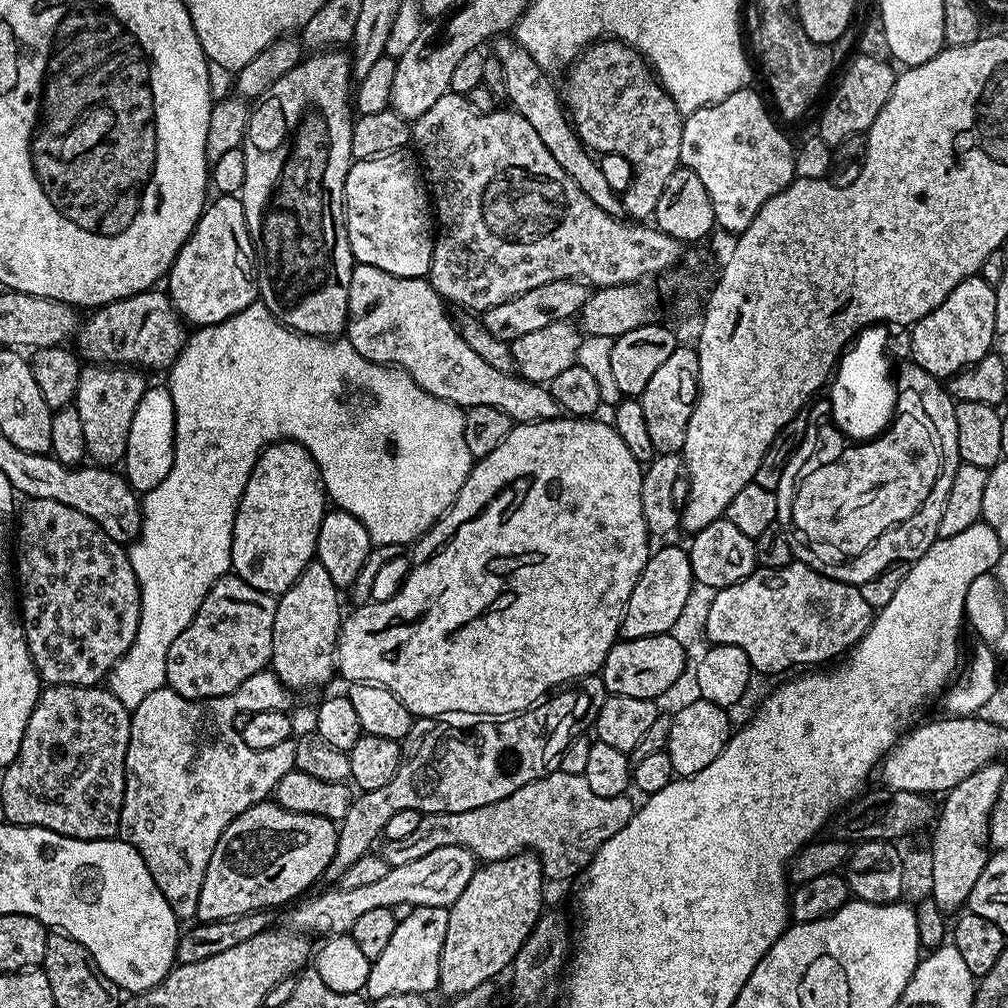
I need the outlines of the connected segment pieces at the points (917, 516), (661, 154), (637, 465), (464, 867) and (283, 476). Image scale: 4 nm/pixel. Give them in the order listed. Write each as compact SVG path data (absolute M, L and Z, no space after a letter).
M908 362L903 366L905 366L905 368L902 369L901 372L898 372L898 379L896 380L896 410L891 423L894 425L894 430L889 430L887 427L879 436L873 436L870 440L870 448L867 448L863 442L845 443L844 449L842 449L841 452L835 452L834 458L828 462L828 480L818 480L818 482L822 482L822 488L818 488L820 492L810 494L810 496L800 494L800 490L804 490L804 480L796 480L796 478L798 478L796 462L788 462L786 470L784 471L783 481L785 482L785 486L781 487L779 491L776 492L779 523L790 533L795 547L797 549L805 548L805 550L813 556L811 559L815 561L817 565L830 570L831 575L835 576L836 579L857 586L864 584L870 578L879 576L880 573L885 571L889 566L895 565L892 564L895 560L906 559L905 561L907 561L909 559L908 551L910 551L915 544L917 548L915 551L922 554L936 541L936 539L938 539L936 531L938 530L938 522L942 522L942 506L946 506L946 494L950 494L950 482L954 482L954 470L957 464L961 463L960 455L958 454L956 404L954 403L953 397L950 395L947 387L945 387L937 377L930 375L928 372L923 372L917 364Z
M601 38L588 45L566 69L568 77L562 84L562 100L566 105L567 115L585 148L596 154L609 152L622 154L632 167L632 181L627 192L622 196L622 208L629 212L631 219L644 222L655 217L658 198L670 182L670 174L681 167L680 151L682 150L682 130L684 116L678 110L674 98L664 85L656 79L651 64L644 55L631 48L629 44L615 38Z
M557 418L539 420L537 424L517 423L510 434L506 434L502 446L497 446L491 454L486 454L486 458L473 463L458 498L437 520L436 525L415 541L410 552L411 567L402 587L388 600L357 607L353 616L341 623L340 639L336 645L339 675L344 675L348 682L383 684L416 718L451 712L489 718L515 716L568 680L593 675L603 665L613 644L617 643L624 607L650 555L650 524L644 518L643 477L641 461L630 454L626 442L622 442L615 427L611 423L603 424L600 418Z
M438 846L438 850L430 850L430 854L422 854L422 858L408 858L403 862L393 863L388 873L378 882L346 889L336 886L333 887L333 892L324 892L313 900L305 899L300 902L305 904L297 903L291 909L293 912L289 914L287 923L301 934L317 932L320 938L327 938L351 933L354 922L358 922L362 914L379 908L392 909L398 906L398 902L410 902L413 908L442 906L449 909L462 894L462 890L466 890L466 882L470 882L477 867L477 857L468 848Z
M279 440L270 445L258 458L240 499L232 535L232 572L256 590L269 592L275 598L290 591L306 565L313 563L318 534L326 515L324 504L324 480L311 454L293 440Z

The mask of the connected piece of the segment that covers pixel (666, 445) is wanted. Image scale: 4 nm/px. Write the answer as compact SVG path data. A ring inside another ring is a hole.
M678 346L661 368L654 373L654 378L646 385L646 390L638 398L642 406L642 415L646 417L646 427L650 442L654 442L657 454L680 454L684 451L686 430L690 426L690 414L694 414L696 395L700 392L700 367L695 347Z

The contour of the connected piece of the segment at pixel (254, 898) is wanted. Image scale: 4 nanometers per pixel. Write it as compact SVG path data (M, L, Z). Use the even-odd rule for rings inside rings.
M275 802L265 803L262 811L264 811L264 832L229 830L222 834L222 838L218 838L218 846L214 846L214 852L210 856L210 866L206 867L202 894L198 894L196 914L203 923L233 919L235 916L246 915L247 912L276 910L280 908L279 904L291 905L297 898L303 897L305 895L303 892L316 879L319 881L330 866L336 853L337 821L327 820L318 814L286 810Z

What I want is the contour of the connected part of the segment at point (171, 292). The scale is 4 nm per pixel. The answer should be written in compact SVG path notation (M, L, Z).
M186 241L167 274L167 296L181 321L190 322L192 326L217 324L257 303L256 264L258 268L258 252L252 244L190 244Z

